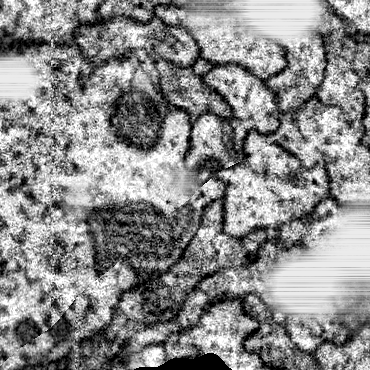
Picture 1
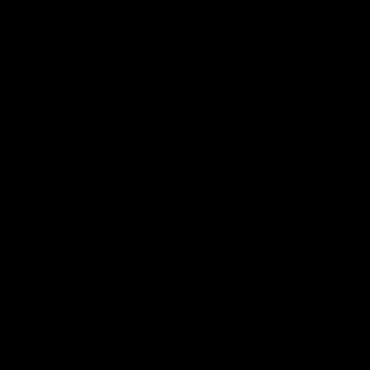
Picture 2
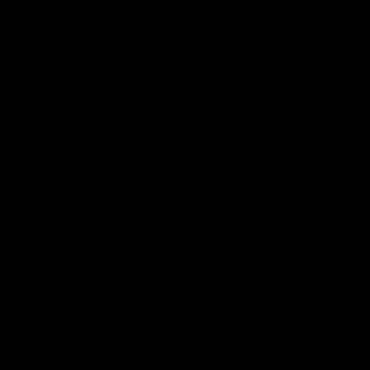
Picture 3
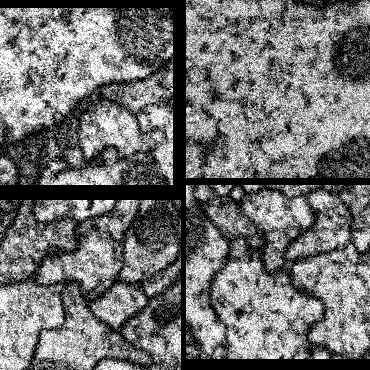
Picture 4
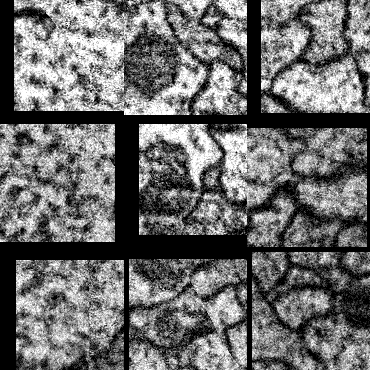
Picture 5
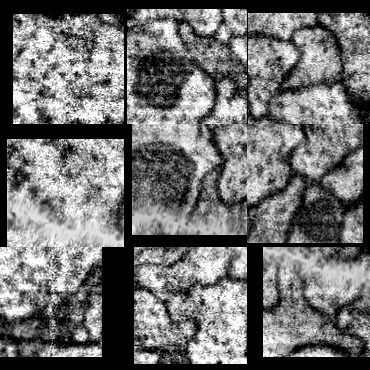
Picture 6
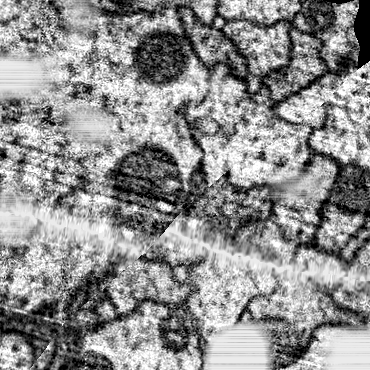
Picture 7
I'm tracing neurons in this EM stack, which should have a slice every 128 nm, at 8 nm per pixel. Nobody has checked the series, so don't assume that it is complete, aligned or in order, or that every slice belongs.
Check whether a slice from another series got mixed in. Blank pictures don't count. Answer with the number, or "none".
none

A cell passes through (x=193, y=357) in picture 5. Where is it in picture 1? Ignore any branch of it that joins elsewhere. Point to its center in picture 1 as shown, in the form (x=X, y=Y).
(x=217, y=341)

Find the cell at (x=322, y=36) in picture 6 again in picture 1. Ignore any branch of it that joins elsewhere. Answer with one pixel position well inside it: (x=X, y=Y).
(x=306, y=59)

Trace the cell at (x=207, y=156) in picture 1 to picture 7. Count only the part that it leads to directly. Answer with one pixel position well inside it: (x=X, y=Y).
(x=245, y=147)

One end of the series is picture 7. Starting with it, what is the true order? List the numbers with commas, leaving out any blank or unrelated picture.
7, 4, 6, 5, 1

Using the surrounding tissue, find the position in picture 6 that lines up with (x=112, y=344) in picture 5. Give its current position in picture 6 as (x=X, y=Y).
(x=75, y=307)

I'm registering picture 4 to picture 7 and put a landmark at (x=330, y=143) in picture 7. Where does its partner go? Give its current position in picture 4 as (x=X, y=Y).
(x=330, y=329)

